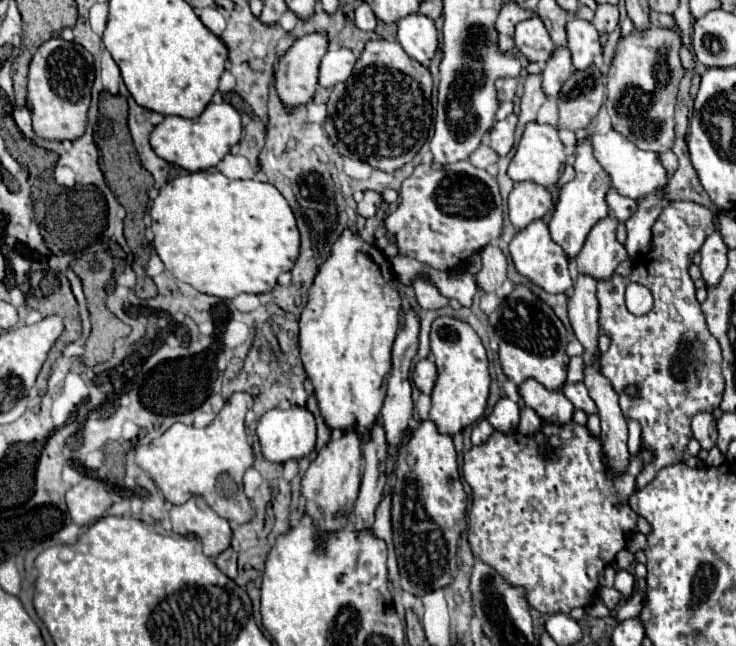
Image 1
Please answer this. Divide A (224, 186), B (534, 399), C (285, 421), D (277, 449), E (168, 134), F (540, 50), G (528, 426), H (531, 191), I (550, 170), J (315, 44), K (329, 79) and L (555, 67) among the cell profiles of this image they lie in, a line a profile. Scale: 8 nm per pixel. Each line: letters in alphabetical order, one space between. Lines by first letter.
A
B
C D
E
F
G
H
I
J
K
L

